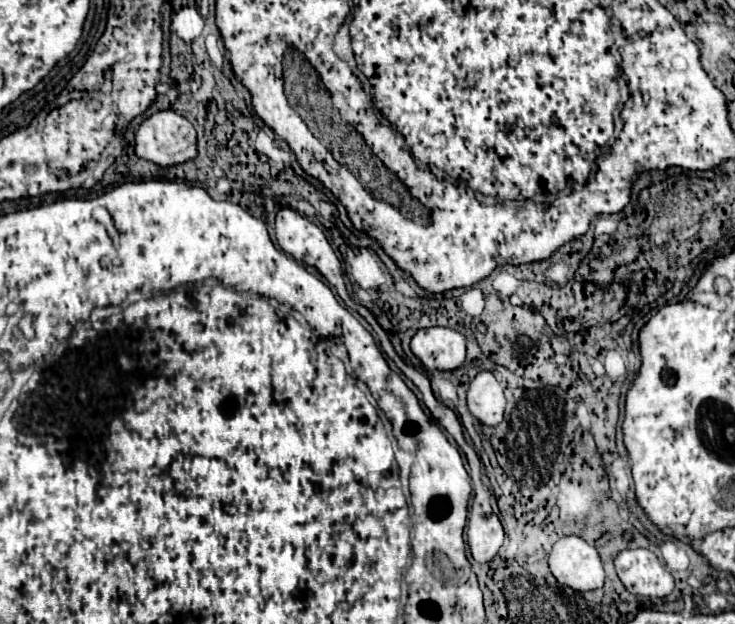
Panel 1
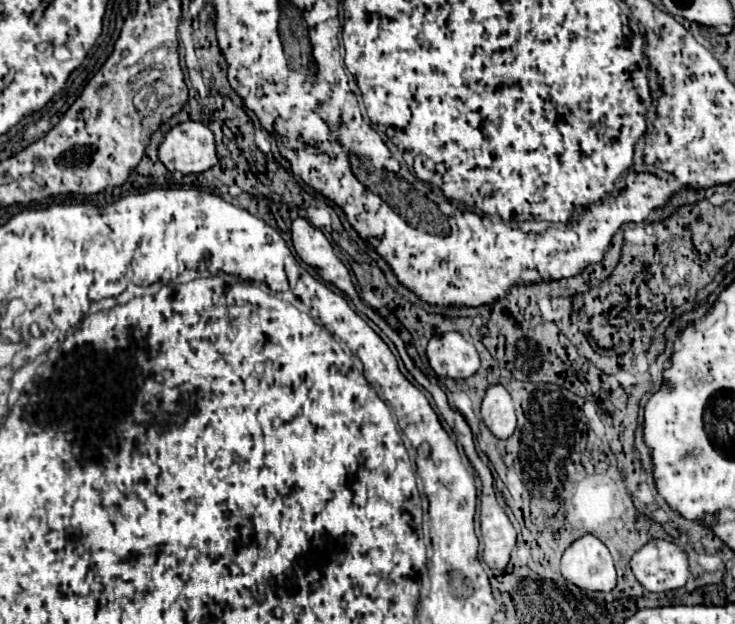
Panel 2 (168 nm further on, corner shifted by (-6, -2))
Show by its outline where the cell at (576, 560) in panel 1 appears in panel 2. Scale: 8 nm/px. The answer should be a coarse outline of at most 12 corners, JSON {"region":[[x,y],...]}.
{"region":[[586,533],[562,555],[562,577],[580,589],[612,591],[608,547]]}

